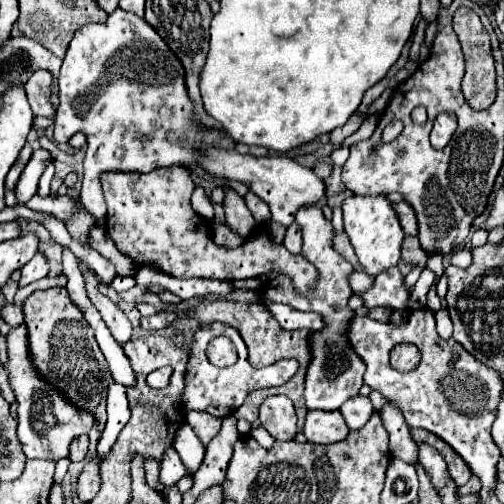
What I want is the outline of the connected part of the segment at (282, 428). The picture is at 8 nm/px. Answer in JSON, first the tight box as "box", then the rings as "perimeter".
{"box":[260,395,296,441],"perimeter":[[[284,395],[268,397],[260,407],[260,425],[278,441],[292,441],[296,435],[296,413]]]}

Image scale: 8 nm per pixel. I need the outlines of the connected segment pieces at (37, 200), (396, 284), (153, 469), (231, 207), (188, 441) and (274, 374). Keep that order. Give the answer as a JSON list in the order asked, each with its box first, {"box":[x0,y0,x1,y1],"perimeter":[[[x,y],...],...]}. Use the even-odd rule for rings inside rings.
[{"box":[24,195,96,249],"perimeter":[[[36,195],[34,199],[30,199],[24,205],[30,209],[36,209],[36,211],[46,211],[46,213],[56,215],[60,221],[66,223],[72,239],[82,243],[86,249],[92,249],[90,231],[96,225],[96,221],[94,221],[94,217],[90,217],[88,209],[82,205],[82,201],[78,197],[72,199],[68,195],[62,195],[60,199],[52,199],[52,197],[42,199],[40,195]]]},{"box":[358,267,410,309],"perimeter":[[[390,267],[382,271],[374,287],[370,291],[358,294],[364,299],[364,305],[374,309],[374,307],[392,307],[392,309],[404,309],[408,299],[410,299],[410,289],[404,285],[404,277],[398,267]]]},{"box":[144,459,160,491],"perimeter":[[[146,459],[146,461],[144,461],[144,469],[146,469],[146,481],[148,481],[148,485],[150,485],[152,489],[160,491],[160,485],[158,485],[160,465],[158,465],[158,461],[154,461],[154,459]]]},{"box":[224,187,255,237],"perimeter":[[[224,187],[224,211],[226,211],[226,223],[236,231],[240,233],[242,237],[248,237],[252,233],[252,229],[255,229],[255,220],[248,210],[244,199],[240,195],[230,189],[230,187]]]},{"box":[174,423,204,475],"perimeter":[[[188,423],[182,425],[177,431],[174,439],[174,449],[178,451],[178,455],[180,455],[182,463],[186,465],[188,473],[194,475],[198,471],[198,467],[202,465],[204,445],[200,443],[200,439]]]},{"box":[182,323,299,417],"perimeter":[[[210,323],[210,325],[202,325],[194,337],[194,343],[190,347],[190,359],[188,359],[188,373],[186,373],[186,389],[184,389],[184,395],[182,395],[182,401],[184,401],[184,407],[190,411],[190,409],[196,409],[196,411],[208,411],[216,417],[228,417],[234,413],[234,409],[238,409],[244,399],[256,391],[256,389],[264,389],[264,387],[278,387],[278,385],[284,385],[290,380],[296,371],[299,364],[295,359],[282,359],[276,363],[264,368],[254,369],[251,366],[246,356],[248,349],[244,343],[240,333],[226,325],[226,323]],[[218,335],[226,335],[232,339],[234,347],[236,347],[236,353],[238,353],[238,361],[232,365],[232,367],[210,367],[210,359],[206,357],[206,347],[208,343],[218,337]]]}]

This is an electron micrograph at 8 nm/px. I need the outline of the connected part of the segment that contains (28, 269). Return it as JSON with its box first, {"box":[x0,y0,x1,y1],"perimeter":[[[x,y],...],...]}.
{"box":[18,251,48,287],"perimeter":[[[38,251],[38,253],[22,267],[22,277],[20,277],[18,287],[26,287],[28,283],[32,283],[32,281],[36,281],[36,279],[46,277],[46,273],[48,273],[48,261],[46,261],[46,257]]]}

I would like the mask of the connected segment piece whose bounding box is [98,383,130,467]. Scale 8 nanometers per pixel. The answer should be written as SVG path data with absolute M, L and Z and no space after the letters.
M110 383L108 385L108 421L98 441L98 467L102 467L106 455L110 453L110 447L114 445L118 433L122 431L128 419L130 419L130 409L126 399L126 389L120 383Z

